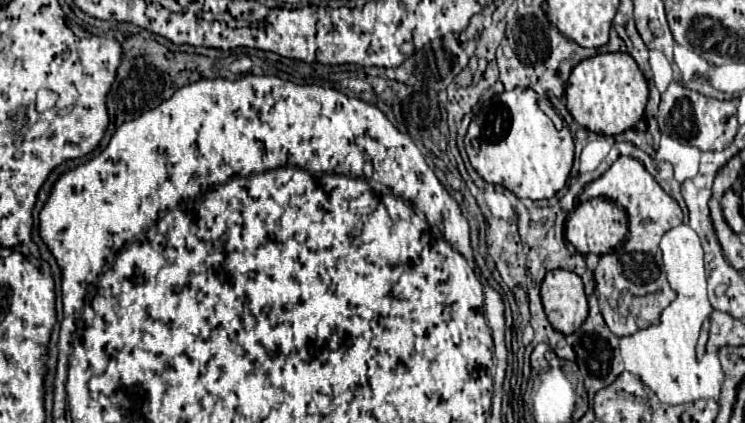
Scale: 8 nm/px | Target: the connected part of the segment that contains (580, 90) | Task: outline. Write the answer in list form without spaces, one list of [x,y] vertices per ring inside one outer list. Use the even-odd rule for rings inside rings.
[[[605,52],[585,58],[573,68],[565,88],[567,110],[571,116],[583,128],[603,136],[615,136],[633,128],[645,112],[647,96],[649,90],[643,74],[637,62],[625,52]]]

